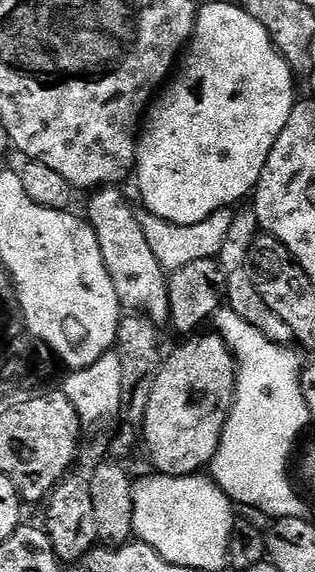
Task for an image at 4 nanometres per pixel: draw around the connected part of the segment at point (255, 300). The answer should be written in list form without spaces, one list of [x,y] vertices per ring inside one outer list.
[[[252,208],[242,211],[239,209],[234,214],[220,255],[222,269],[226,272],[224,298],[229,309],[234,310],[238,316],[244,316],[244,320],[248,320],[254,328],[260,328],[260,332],[264,332],[264,336],[268,336],[268,340],[290,344],[294,342],[292,328],[288,328],[288,324],[284,324],[284,320],[280,320],[280,316],[276,316],[276,312],[272,312],[272,308],[268,308],[268,304],[264,304],[264,300],[250,276],[250,250],[254,247],[254,241],[258,239],[259,233],[258,216]]]

